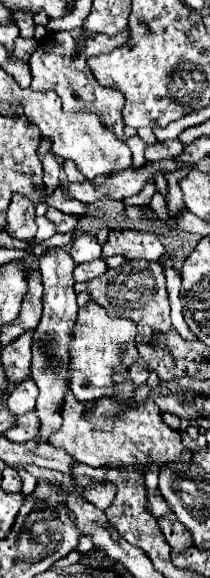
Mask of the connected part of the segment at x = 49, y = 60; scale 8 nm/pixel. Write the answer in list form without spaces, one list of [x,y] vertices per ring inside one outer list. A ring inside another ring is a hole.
[[[82,28],[70,30],[70,32],[56,32],[56,34],[48,34],[36,48],[36,52],[30,58],[30,72],[32,72],[32,90],[54,90],[64,104],[66,112],[92,112],[96,114],[104,126],[112,128],[122,140],[126,140],[124,136],[124,122],[122,122],[122,108],[125,105],[125,97],[120,90],[116,88],[104,88],[100,86],[90,68],[86,66],[86,56],[94,56],[94,54],[108,54],[114,48],[122,46],[128,40],[128,30],[118,34],[118,36],[94,36],[88,38],[84,44],[84,50],[78,52],[78,36],[82,34]]]

